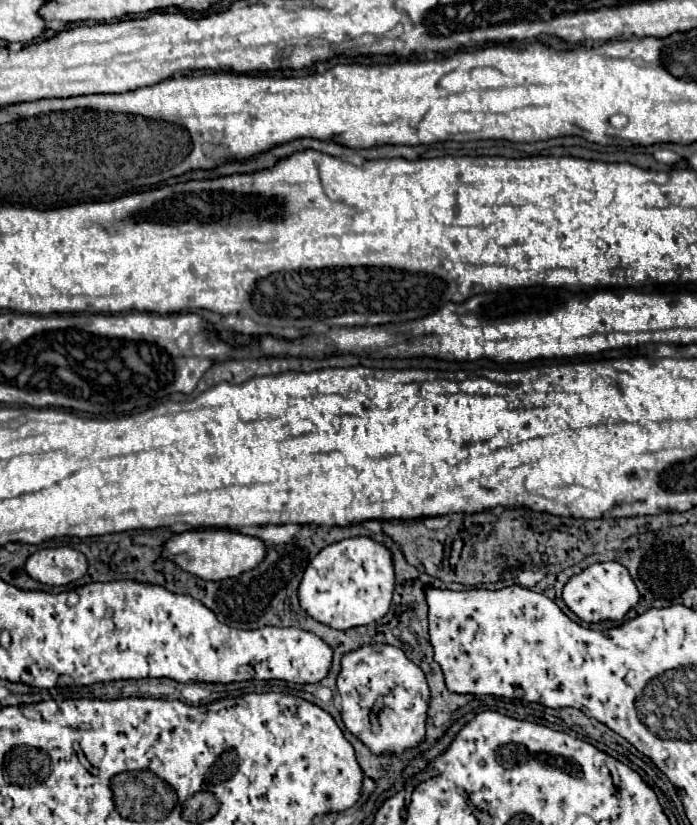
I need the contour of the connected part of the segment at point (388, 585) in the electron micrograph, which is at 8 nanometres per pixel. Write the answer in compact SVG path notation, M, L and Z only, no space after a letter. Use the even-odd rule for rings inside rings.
M351 537L325 547L307 565L299 585L299 603L319 623L333 629L351 629L385 617L393 591L395 569L391 551L369 537Z

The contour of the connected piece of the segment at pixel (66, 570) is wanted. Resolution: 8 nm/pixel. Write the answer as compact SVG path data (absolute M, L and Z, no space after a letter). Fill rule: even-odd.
M71 547L39 549L27 559L25 571L45 585L67 585L87 573L87 559Z

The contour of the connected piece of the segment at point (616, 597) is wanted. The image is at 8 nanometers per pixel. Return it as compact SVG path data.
M617 561L593 563L579 575L573 575L563 587L565 605L583 621L599 623L605 619L623 619L627 611L639 601L639 591L629 577L629 571Z

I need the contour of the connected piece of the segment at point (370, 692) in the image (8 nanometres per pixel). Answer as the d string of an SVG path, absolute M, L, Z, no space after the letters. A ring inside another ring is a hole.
M365 645L347 653L341 659L341 673L337 677L337 691L341 695L341 715L345 727L359 737L375 755L401 755L419 747L427 735L427 711L429 711L429 685L421 667L407 659L407 655L393 645ZM383 697L383 709L377 711L377 699Z

